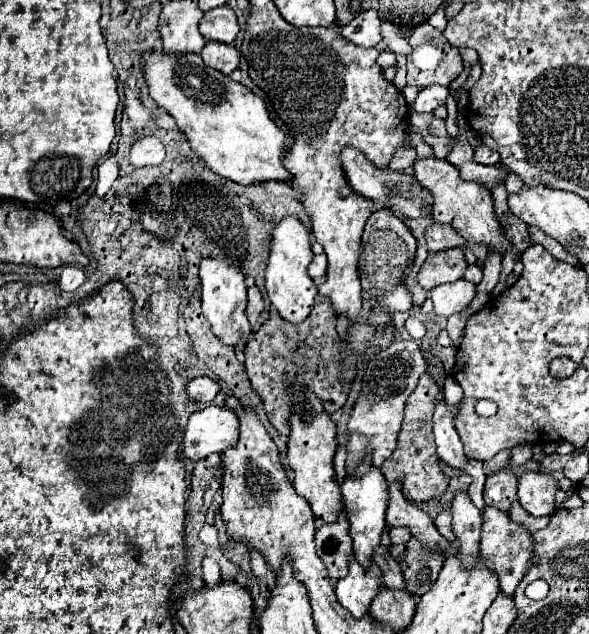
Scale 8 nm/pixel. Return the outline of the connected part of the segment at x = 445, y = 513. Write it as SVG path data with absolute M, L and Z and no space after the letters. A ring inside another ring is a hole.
M442 510L442 512L438 514L438 518L434 520L434 524L436 524L438 532L440 532L448 542L454 542L454 532L452 532L452 514L450 514L450 510Z

